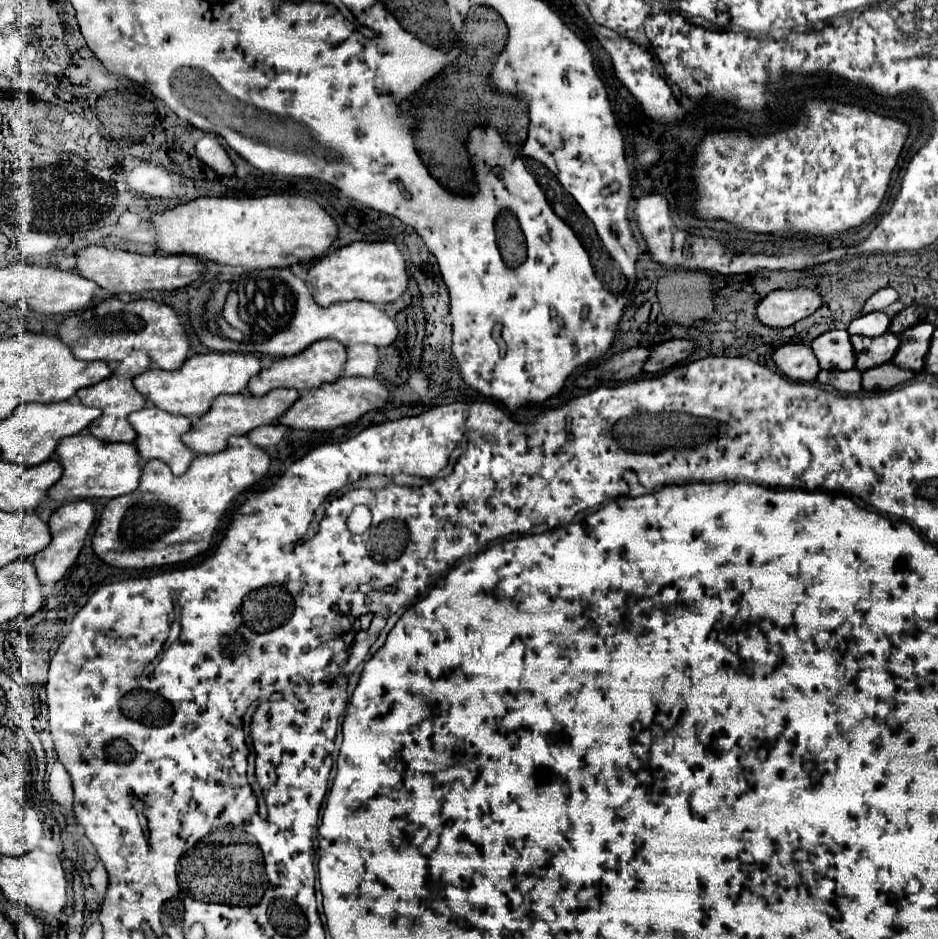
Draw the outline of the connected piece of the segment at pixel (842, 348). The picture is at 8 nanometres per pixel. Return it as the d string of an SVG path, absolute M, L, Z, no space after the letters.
M830 330L820 334L812 342L814 356L818 358L820 368L824 370L852 370L854 368L854 352L850 344L850 334L846 330Z

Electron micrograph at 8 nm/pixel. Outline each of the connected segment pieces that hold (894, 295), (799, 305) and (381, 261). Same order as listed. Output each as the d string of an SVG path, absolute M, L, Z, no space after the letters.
M882 288L878 290L876 294L872 294L868 298L868 302L864 304L862 308L862 314L868 314L868 312L874 312L874 310L884 310L888 308L892 302L898 300L898 292L894 288Z
M774 290L756 306L756 318L766 326L786 328L814 314L820 306L822 300L814 290Z
M352 242L312 262L306 286L320 306L340 300L364 300L372 304L394 302L408 286L406 262L392 242Z

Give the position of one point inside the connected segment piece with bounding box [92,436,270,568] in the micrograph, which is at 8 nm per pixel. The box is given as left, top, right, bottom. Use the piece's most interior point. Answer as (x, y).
(169, 519)

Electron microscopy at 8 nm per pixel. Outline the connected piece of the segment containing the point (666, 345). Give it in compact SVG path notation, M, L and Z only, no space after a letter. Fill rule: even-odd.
M666 340L658 346L652 346L650 348L650 356L644 364L644 372L648 374L656 374L656 372L662 372L670 366L674 366L676 362L684 360L686 356L690 356L690 352L694 350L694 344L688 342L688 340Z

